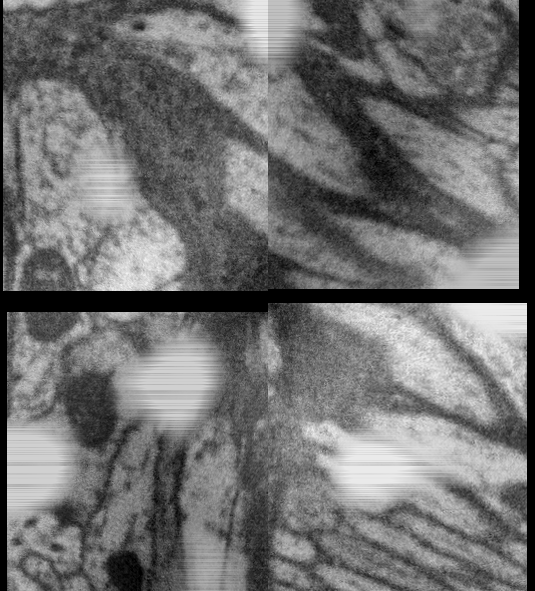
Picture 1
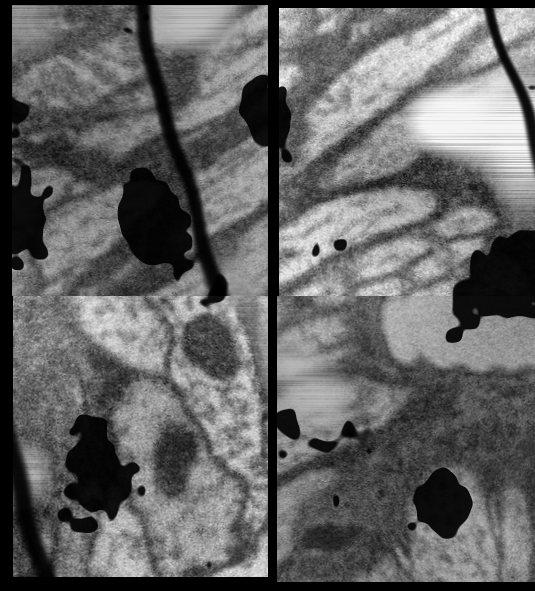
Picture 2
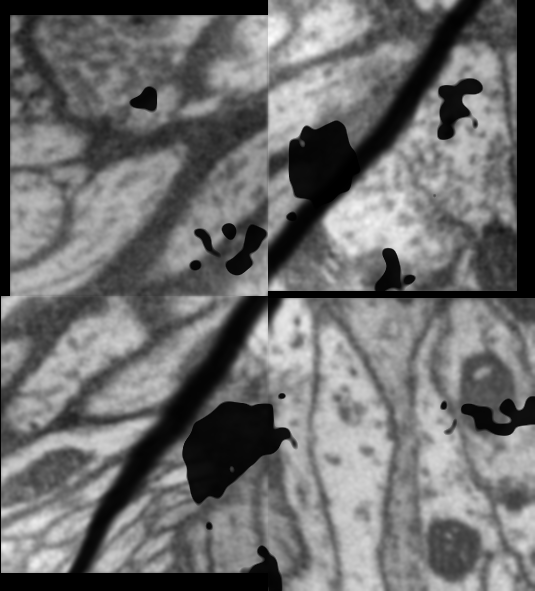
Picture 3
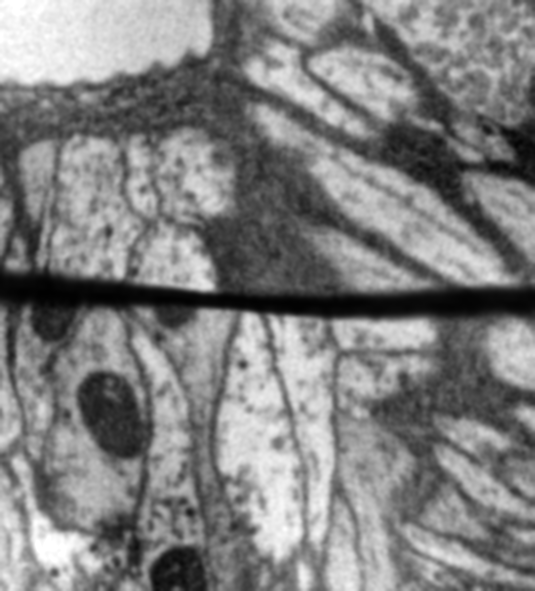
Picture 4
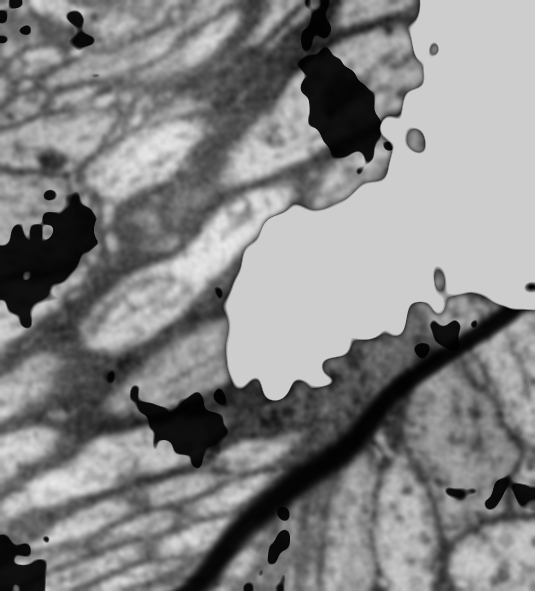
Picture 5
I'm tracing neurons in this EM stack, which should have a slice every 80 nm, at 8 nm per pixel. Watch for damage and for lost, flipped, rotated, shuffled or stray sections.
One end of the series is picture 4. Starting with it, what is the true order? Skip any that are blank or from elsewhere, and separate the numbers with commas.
4, 3, 1, 2, 5

